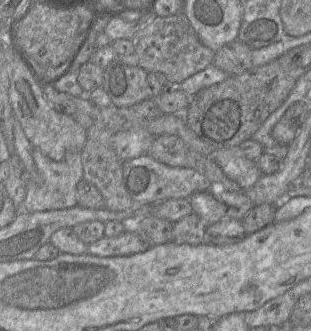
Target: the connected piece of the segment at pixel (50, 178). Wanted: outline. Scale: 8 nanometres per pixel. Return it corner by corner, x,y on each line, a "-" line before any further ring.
32,149
35,171
24,170
25,199
19,213
62,210
78,205
77,184
83,178
81,152
67,152
61,161
53,161
39,149

